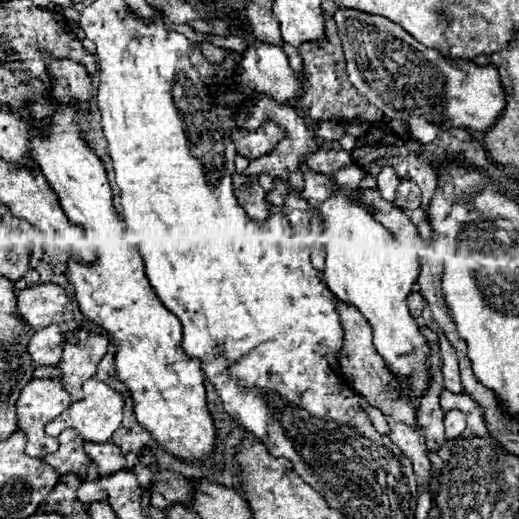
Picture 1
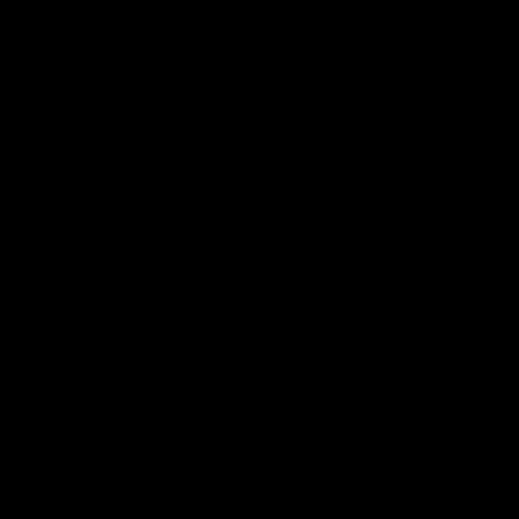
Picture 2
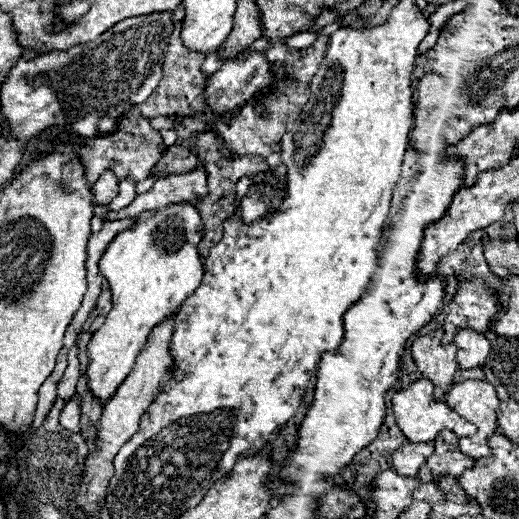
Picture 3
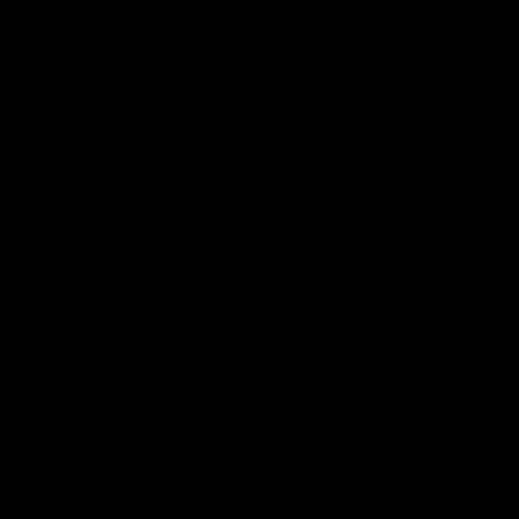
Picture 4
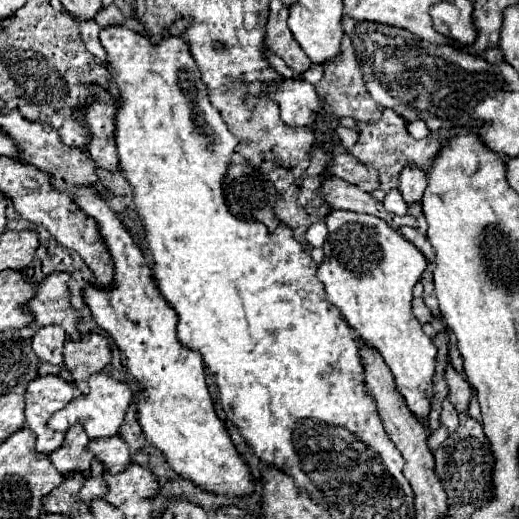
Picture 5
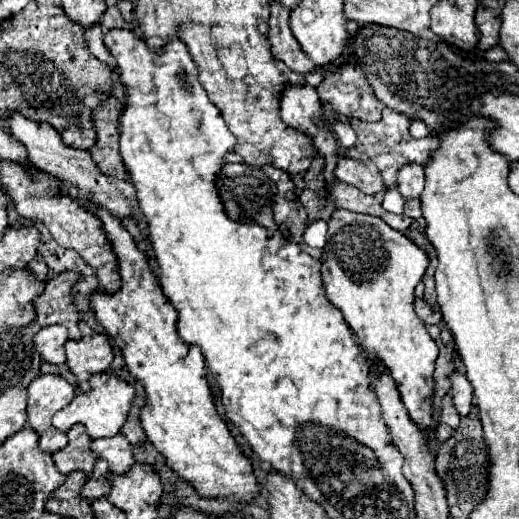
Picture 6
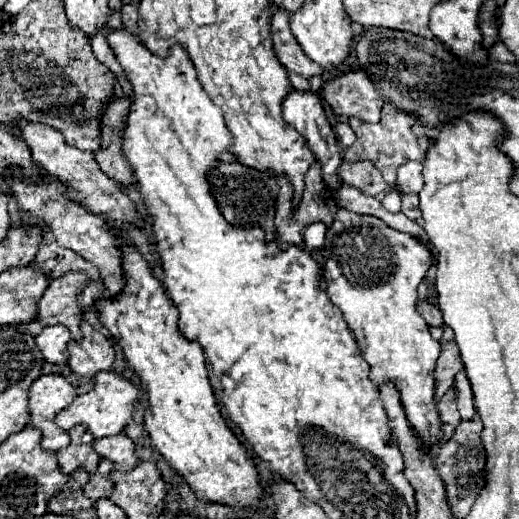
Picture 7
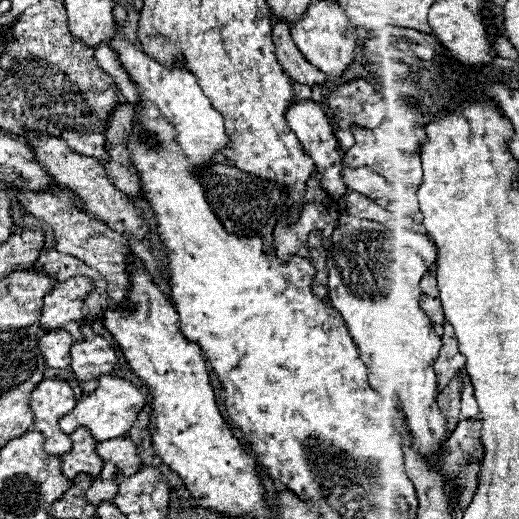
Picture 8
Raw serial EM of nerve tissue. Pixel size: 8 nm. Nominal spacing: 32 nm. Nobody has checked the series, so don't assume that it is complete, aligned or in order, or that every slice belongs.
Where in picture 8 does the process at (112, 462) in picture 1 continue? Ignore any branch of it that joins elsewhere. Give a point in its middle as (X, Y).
(123, 451)

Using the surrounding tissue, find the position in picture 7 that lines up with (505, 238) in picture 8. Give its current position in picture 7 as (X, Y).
(505, 242)

